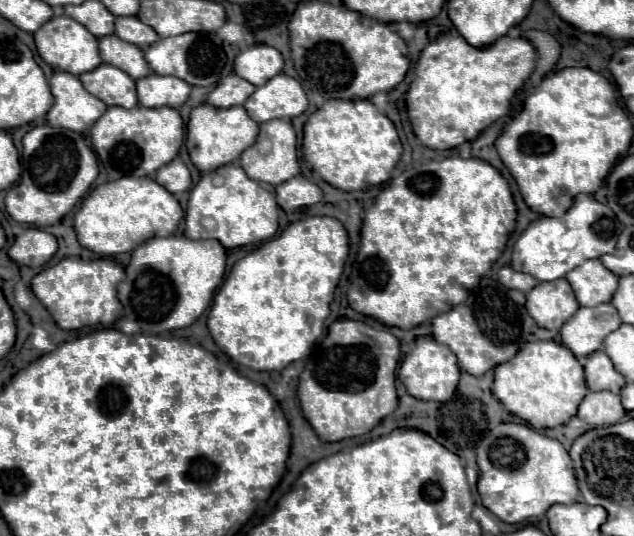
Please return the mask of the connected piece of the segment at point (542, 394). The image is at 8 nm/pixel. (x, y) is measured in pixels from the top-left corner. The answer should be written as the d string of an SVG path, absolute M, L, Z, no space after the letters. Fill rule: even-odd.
M534 341L526 343L514 359L496 367L494 395L502 405L534 429L552 429L568 423L576 411L578 403L586 397L588 387L584 381L584 369L574 357L574 353L556 341Z

